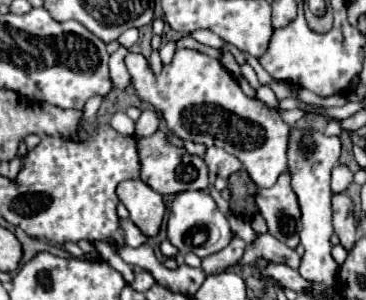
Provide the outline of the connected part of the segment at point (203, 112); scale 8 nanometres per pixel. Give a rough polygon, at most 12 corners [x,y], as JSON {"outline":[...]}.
{"outline":[[179,49],[125,65],[177,137],[233,153],[261,189],[291,127],[217,59]]}

